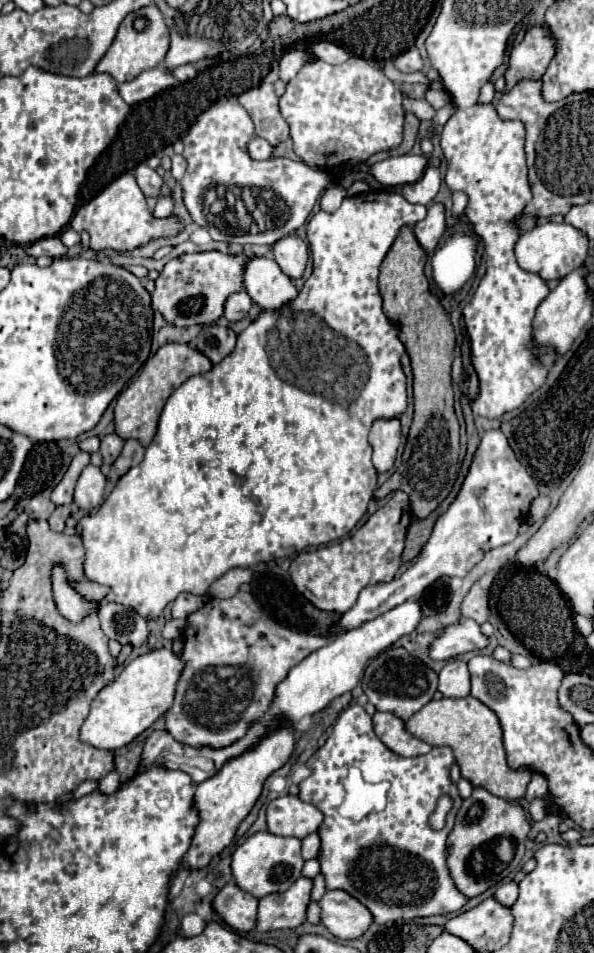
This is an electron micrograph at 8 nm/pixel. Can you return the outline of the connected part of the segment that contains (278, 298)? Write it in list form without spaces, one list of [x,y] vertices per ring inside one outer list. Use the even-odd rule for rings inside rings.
[[[256,256],[246,264],[244,288],[250,298],[268,312],[282,308],[282,304],[288,304],[298,296],[294,282],[278,268],[272,258],[264,256]]]

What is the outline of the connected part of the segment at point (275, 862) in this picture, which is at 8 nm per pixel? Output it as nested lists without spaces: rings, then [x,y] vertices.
[[[268,830],[252,834],[250,838],[246,838],[244,844],[236,848],[232,856],[234,882],[256,898],[262,898],[274,892],[284,892],[286,888],[290,888],[290,884],[294,884],[294,880],[302,876],[304,860],[302,860],[300,848],[302,848],[300,838],[282,838]]]

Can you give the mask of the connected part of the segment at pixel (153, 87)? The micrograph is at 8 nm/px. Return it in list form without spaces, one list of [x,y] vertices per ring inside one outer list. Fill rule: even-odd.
[[[156,66],[152,70],[142,72],[140,76],[136,76],[130,82],[118,84],[118,94],[126,100],[126,104],[136,104],[142,100],[152,98],[154,94],[174,86],[174,76],[172,72],[168,72],[164,66]]]

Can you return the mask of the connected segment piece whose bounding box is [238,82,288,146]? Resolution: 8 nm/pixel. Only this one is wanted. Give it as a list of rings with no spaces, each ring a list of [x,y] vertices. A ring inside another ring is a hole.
[[[262,82],[260,86],[250,88],[238,96],[238,104],[242,104],[242,108],[246,108],[254,120],[256,136],[268,140],[272,146],[288,140],[288,124],[278,110],[278,96],[272,84]]]

